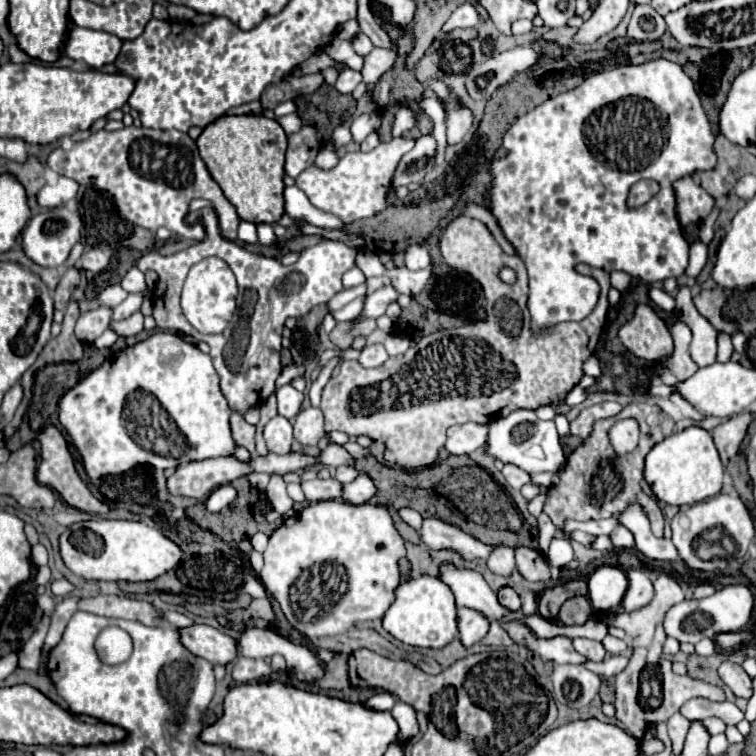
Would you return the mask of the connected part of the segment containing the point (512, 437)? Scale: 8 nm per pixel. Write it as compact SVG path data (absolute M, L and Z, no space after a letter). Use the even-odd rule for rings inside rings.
M515 410L505 418L493 420L489 424L483 452L495 460L501 460L503 464L515 464L525 472L553 472L563 470L565 466L565 454L553 420L539 420L533 410Z

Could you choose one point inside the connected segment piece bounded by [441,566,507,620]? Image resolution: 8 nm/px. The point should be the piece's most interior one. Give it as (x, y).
(470, 590)

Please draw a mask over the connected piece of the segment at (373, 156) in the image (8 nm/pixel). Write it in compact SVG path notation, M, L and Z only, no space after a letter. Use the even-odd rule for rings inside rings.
M393 138L391 142L379 144L371 152L349 152L345 154L335 168L321 170L315 164L303 170L295 184L307 194L309 202L323 210L339 216L343 222L355 222L361 218L371 218L387 208L387 194L397 170L399 160L413 148L413 140Z

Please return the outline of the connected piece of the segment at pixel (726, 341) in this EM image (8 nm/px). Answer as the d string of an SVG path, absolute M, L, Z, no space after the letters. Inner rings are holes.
M719 334L717 336L719 340L719 352L717 352L717 360L719 362L729 362L731 360L731 354L733 354L733 344L731 344L731 338L727 334Z

